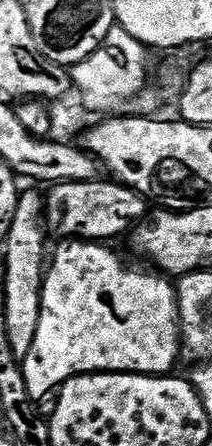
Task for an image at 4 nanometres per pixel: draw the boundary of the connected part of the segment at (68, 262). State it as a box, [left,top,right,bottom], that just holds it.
[22,240,182,400]

